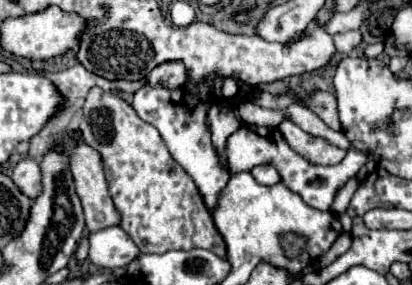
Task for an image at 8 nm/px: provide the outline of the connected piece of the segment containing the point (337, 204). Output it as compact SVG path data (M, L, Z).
M348 181L348 183L344 183L344 187L340 187L340 191L338 191L336 197L334 197L334 203L330 205L330 211L332 211L332 213L344 213L344 211L346 211L352 195L354 195L356 189L358 189L358 183L360 183L360 181Z

